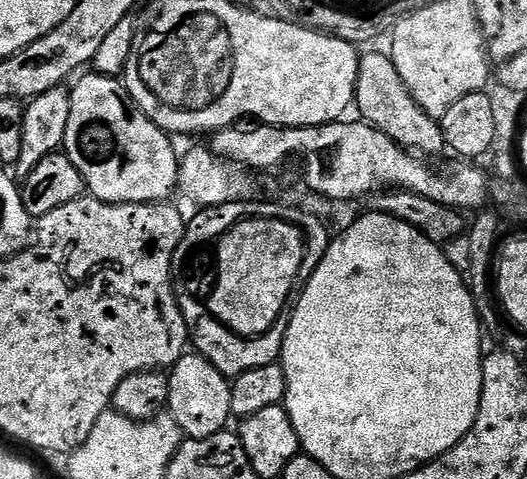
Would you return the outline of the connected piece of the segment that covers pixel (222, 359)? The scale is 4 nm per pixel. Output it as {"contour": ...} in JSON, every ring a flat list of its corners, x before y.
{"contour":[[173,281,173,294,177,297,177,304,185,318,185,324,189,330,191,347,196,354,203,356,219,373,226,377,236,377,247,373,251,369,259,369,263,365,271,365,278,362,281,358,281,346,287,333,287,325,291,317,285,317,277,323,277,327,259,343,241,343,233,335,229,335,223,327,219,327,213,319,213,315,207,313,205,309,205,292,200,291,197,287,189,287,187,281]]}

